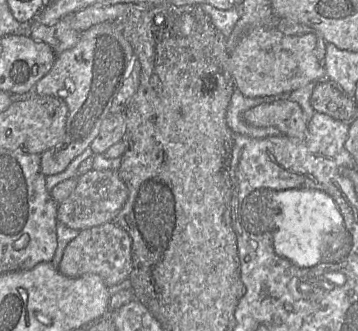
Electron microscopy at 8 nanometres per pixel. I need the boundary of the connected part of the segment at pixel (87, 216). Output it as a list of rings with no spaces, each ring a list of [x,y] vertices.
[[[91,169],[77,177],[73,192],[57,205],[57,220],[70,228],[83,230],[112,222],[128,198],[128,188],[116,170]]]

